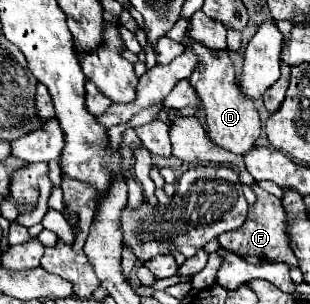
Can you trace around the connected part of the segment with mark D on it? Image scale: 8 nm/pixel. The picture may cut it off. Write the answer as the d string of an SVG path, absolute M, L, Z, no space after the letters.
M180 18L170 28L170 32L166 32L166 36L172 40L178 40L186 48L194 48L194 52L198 52L198 68L194 70L194 76L190 76L190 84L194 86L198 96L202 98L202 104L206 110L208 138L212 144L216 144L232 154L246 156L254 148L258 136L262 134L262 124L260 124L258 112L256 112L254 104L238 92L238 82L234 78L234 66L228 58L228 52L226 50L216 52L210 48L202 48L202 44L190 44L186 40L186 28L188 28L188 20Z

